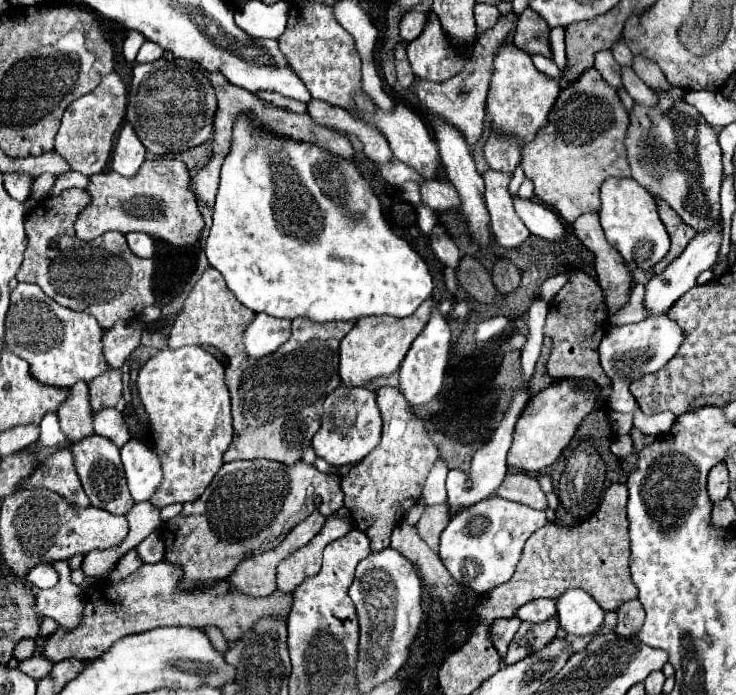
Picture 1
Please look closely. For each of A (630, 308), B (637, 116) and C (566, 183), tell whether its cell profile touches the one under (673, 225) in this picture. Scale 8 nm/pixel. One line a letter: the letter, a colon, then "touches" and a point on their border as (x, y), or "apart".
A: apart
B: touches (677, 213)
C: apart

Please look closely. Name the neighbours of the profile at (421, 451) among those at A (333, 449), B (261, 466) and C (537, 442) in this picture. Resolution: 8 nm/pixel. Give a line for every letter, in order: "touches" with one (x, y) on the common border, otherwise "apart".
A: touches (381, 430)
B: touches (342, 490)
C: apart

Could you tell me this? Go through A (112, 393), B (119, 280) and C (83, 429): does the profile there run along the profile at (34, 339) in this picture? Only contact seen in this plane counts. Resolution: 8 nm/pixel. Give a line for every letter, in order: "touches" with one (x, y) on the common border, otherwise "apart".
A: touches (98, 375)
B: touches (64, 305)
C: touches (77, 382)

